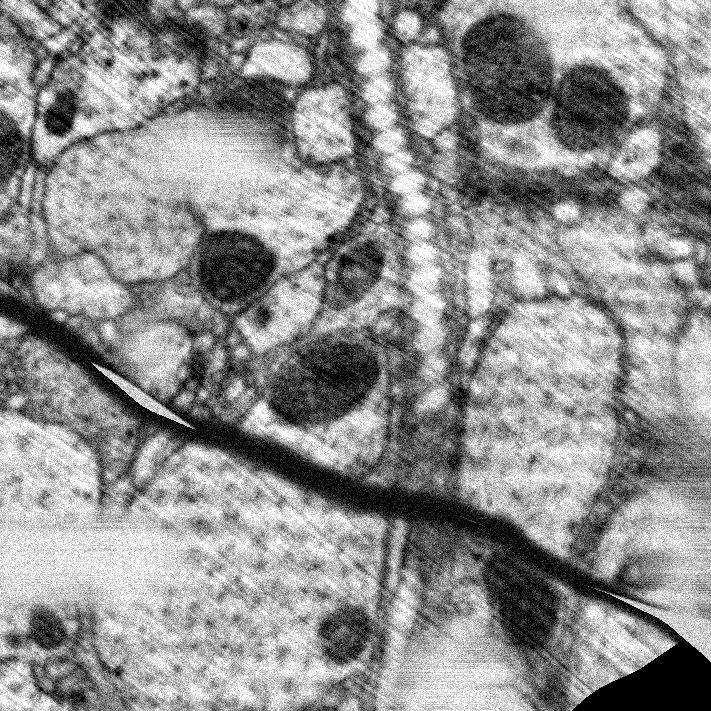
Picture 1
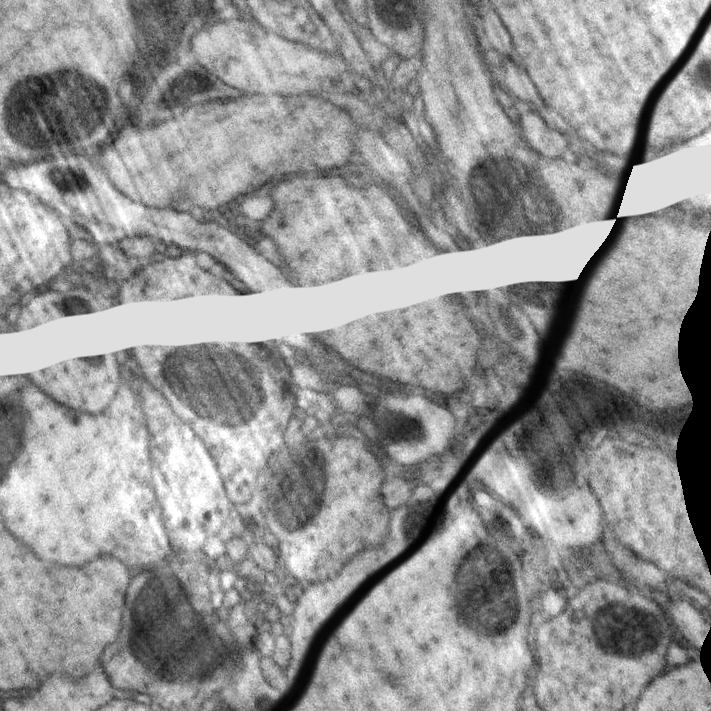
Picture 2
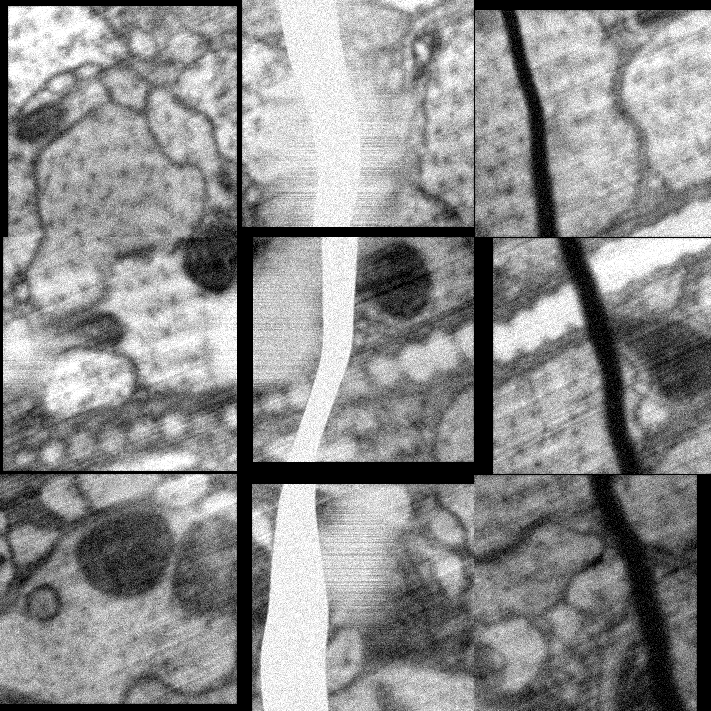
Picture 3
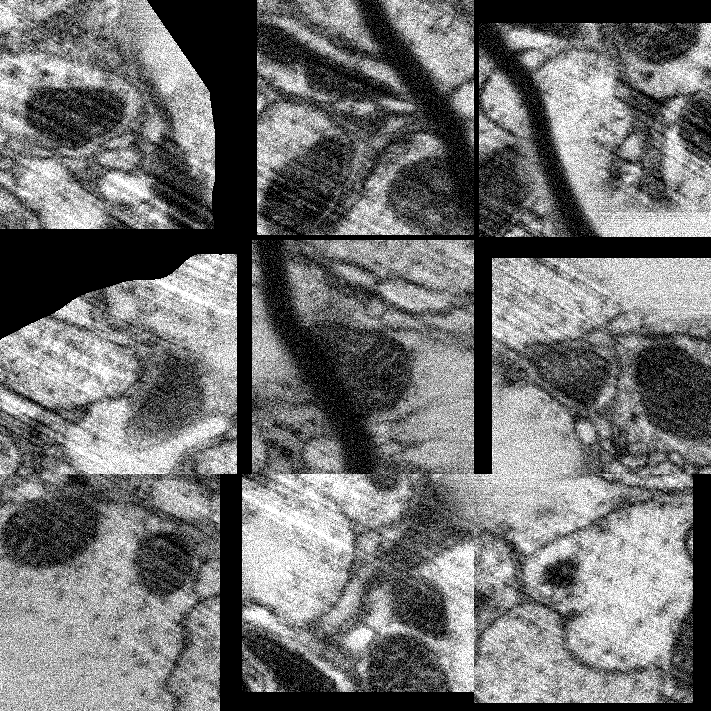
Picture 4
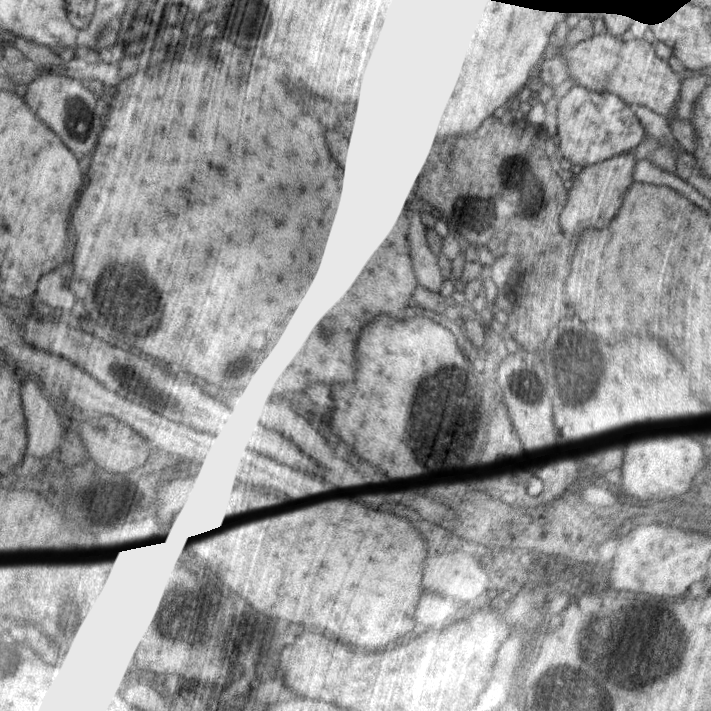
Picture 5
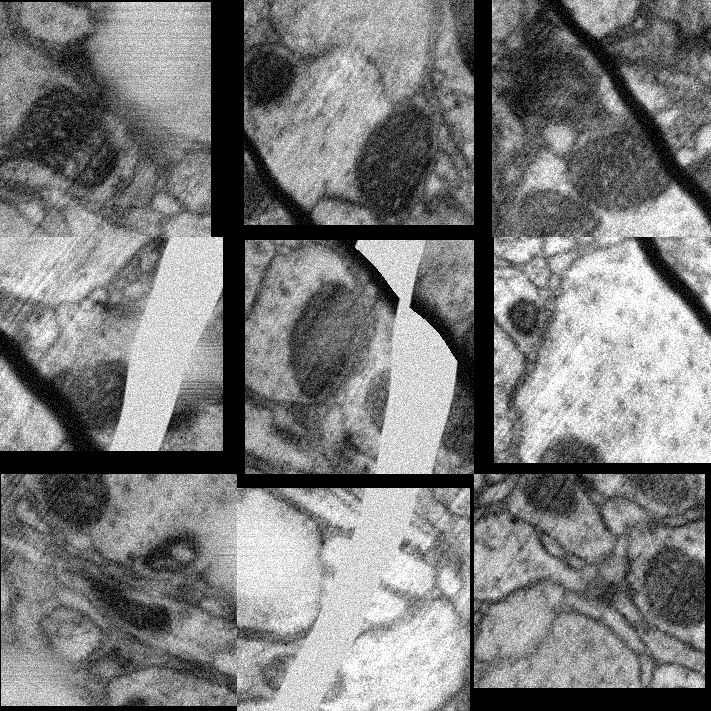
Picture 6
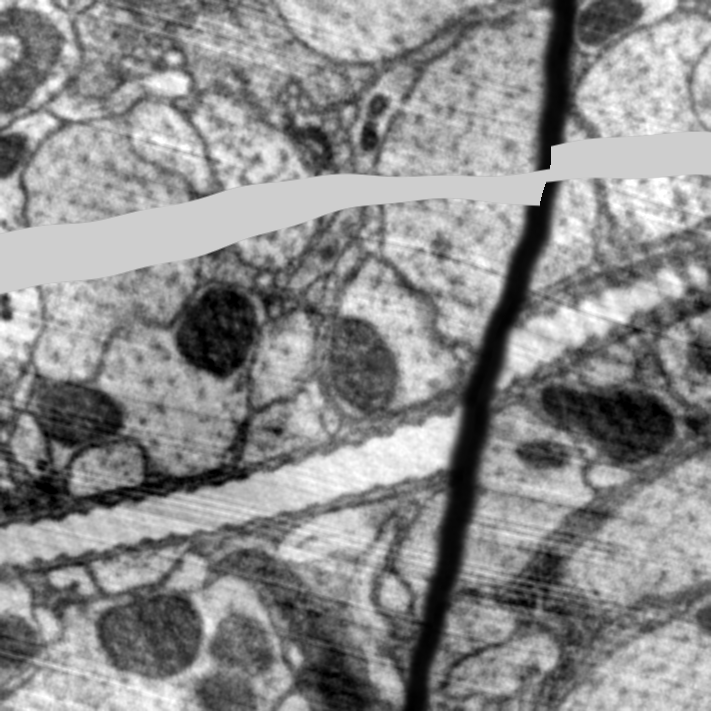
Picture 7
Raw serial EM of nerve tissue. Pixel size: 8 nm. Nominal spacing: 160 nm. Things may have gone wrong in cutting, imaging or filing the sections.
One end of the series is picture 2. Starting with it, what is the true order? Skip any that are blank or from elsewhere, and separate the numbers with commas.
2, 4, 6, 5, 1, 7, 3

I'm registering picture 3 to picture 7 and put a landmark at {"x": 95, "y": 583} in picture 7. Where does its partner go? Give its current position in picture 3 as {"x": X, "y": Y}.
{"x": 73, "y": 501}

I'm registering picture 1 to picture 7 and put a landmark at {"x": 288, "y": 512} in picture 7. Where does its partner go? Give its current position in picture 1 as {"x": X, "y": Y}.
{"x": 442, "y": 240}

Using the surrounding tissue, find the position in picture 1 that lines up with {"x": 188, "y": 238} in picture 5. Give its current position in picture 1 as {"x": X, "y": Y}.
{"x": 259, "y": 611}

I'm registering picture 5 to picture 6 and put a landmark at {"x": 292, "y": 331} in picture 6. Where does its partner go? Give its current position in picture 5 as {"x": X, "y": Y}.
{"x": 402, "y": 396}

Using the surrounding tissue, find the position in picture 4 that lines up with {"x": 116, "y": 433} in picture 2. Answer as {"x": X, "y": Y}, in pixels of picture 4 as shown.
{"x": 643, "y": 543}

